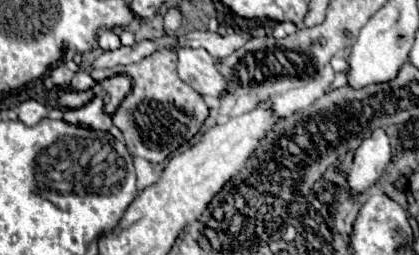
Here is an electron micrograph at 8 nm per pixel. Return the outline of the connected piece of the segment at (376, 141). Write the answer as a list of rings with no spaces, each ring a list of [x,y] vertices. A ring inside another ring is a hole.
[[[379,128],[369,138],[365,138],[363,144],[355,150],[353,166],[347,174],[347,184],[351,194],[357,196],[367,188],[371,188],[383,174],[385,166],[389,164],[389,158],[391,158],[389,138],[385,130]]]

